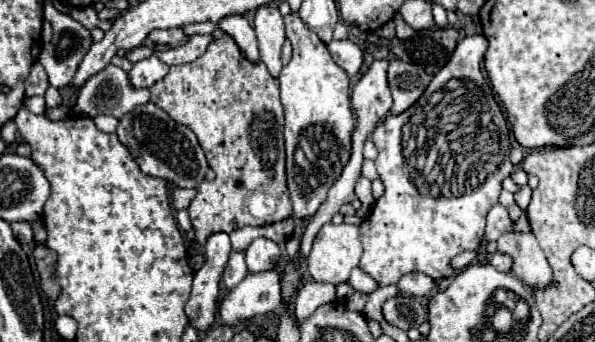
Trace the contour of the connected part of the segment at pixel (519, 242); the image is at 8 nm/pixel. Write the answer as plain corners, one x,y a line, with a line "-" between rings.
504,232
498,238
498,252
514,258
512,272
526,286
546,286
550,282
548,276
552,278
552,270
532,232

